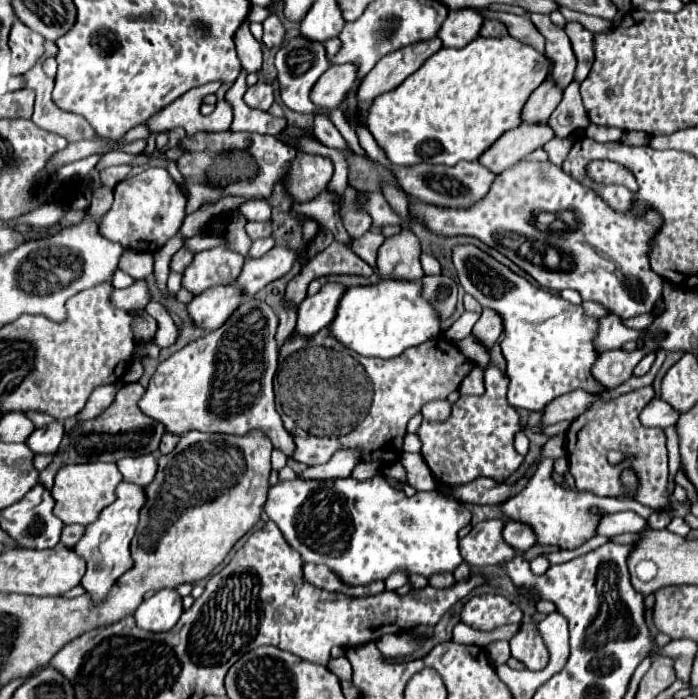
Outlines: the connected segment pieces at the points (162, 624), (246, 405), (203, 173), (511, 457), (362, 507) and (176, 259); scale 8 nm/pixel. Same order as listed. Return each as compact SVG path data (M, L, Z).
M159 590L155 596L141 602L133 616L141 630L167 632L177 624L181 614L181 596L175 590Z
M257 298L243 300L241 306L229 316L229 320L219 330L207 332L205 336L189 342L187 346L183 346L157 366L147 386L147 392L139 400L139 408L157 422L163 422L167 432L173 434L201 430L201 432L223 432L245 436L253 430L259 430L271 440L271 444L277 450L281 450L287 458L293 458L293 436L285 430L281 416L275 410L275 398L273 398L273 376L277 370L277 350L279 350L275 342L277 322L279 320L273 314L271 306L265 304L263 300Z
M197 132L179 140L183 156L177 160L177 168L183 174L183 188L187 198L187 214L201 210L205 204L215 204L223 196L239 198L269 198L273 186L281 180L289 162L295 158L295 150L275 136L255 132Z
M489 366L485 370L487 390L483 396L461 396L453 404L451 418L445 422L423 420L421 428L417 430L423 442L421 456L437 480L449 486L459 486L479 476L489 476L503 482L513 470L519 468L523 456L519 456L513 448L513 436L519 432L519 416L505 398L507 384L507 376Z
M377 474L365 482L357 482L353 478L323 482L295 478L289 482L279 482L269 490L265 512L279 526L287 544L301 554L303 562L329 566L333 572L337 572L339 580L349 586L365 586L375 580L385 580L397 570L421 574L425 578L453 572L459 564L463 564L463 556L457 546L457 532L471 522L469 510L451 494L445 496L439 490L431 490L417 492L409 498L403 490L397 490L385 474Z
M181 248L181 250L171 258L169 270L171 270L171 272L179 272L179 274L183 274L183 270L191 264L191 260L193 260L193 252L187 250L187 248Z

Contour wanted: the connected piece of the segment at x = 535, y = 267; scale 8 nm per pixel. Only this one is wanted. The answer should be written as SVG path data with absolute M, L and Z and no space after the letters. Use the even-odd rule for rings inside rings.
M519 162L517 166L501 172L493 182L489 194L467 210L457 208L437 208L431 204L415 204L411 206L411 218L421 218L425 226L443 236L475 236L481 242L495 246L501 254L505 254L511 262L523 268L529 276L537 280L537 284L551 292L561 292L565 288L577 290L583 300L597 302L605 306L611 314L627 320L637 314L651 312L661 300L661 282L663 278L655 274L649 266L647 252L653 236L661 226L661 218L657 212L647 212L643 218L635 218L629 214L619 214L611 210L593 190L581 186L571 176L567 176L559 166L551 162ZM555 248L559 254L557 268L549 268L545 264L547 250Z

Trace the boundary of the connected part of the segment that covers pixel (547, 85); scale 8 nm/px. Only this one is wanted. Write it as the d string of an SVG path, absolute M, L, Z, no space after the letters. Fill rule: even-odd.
M545 80L535 92L533 96L529 96L525 108L523 108L523 122L531 122L531 124L545 124L551 116L551 112L557 108L557 104L561 102L563 92L559 88L555 88L553 80Z

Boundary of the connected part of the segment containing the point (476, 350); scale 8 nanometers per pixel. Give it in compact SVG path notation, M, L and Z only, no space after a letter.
M467 336L467 338L463 338L461 342L457 342L457 348L459 348L469 360L473 360L473 362L477 362L477 364L481 364L481 366L487 366L487 362L489 362L489 352L487 352L473 336Z

